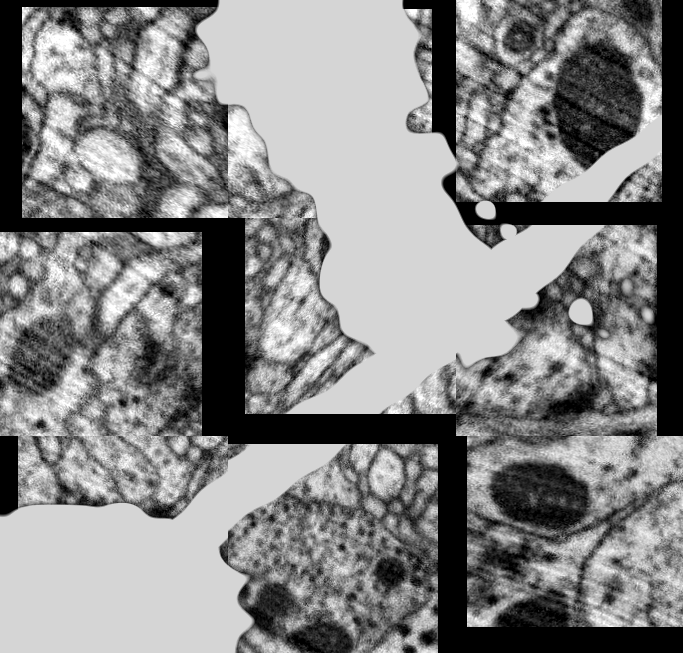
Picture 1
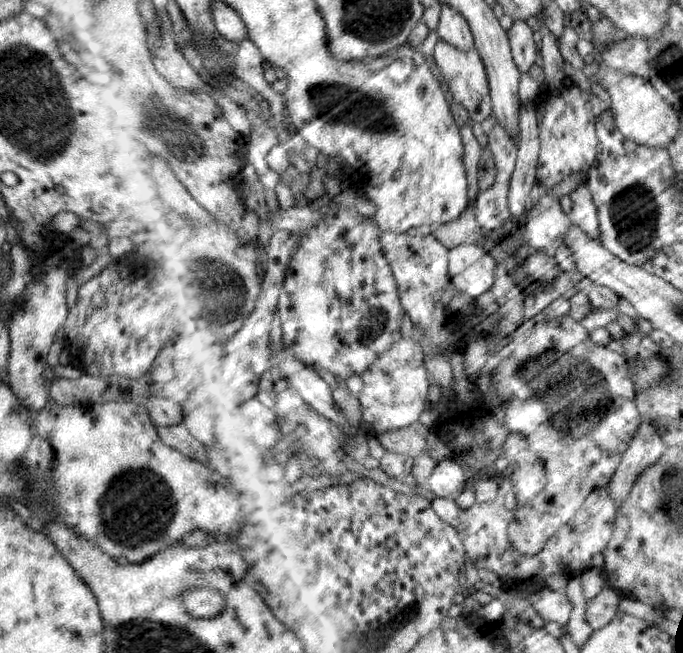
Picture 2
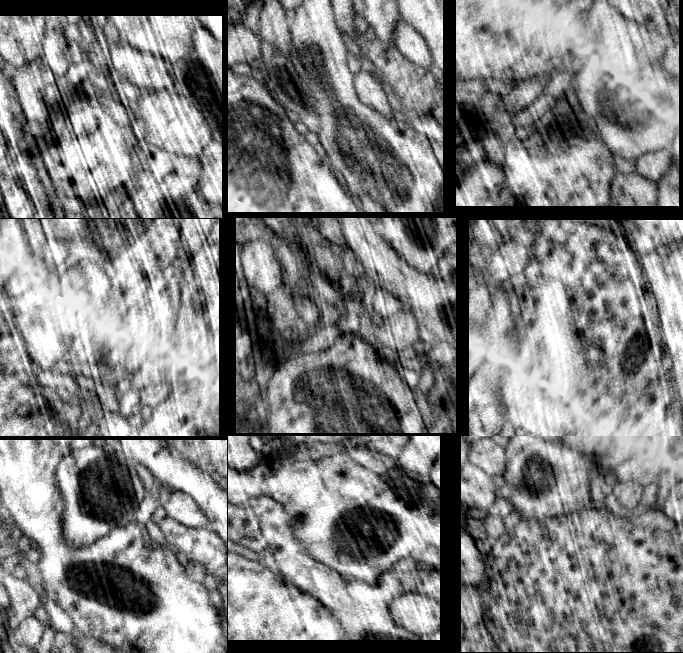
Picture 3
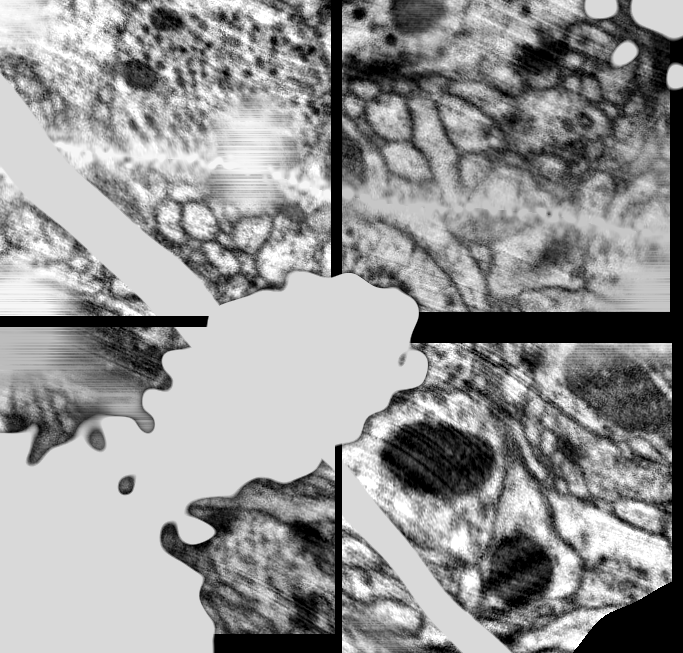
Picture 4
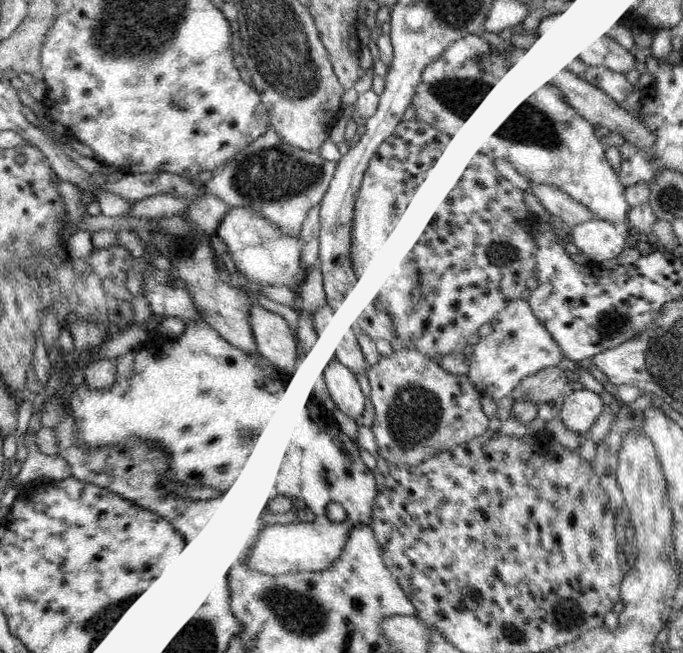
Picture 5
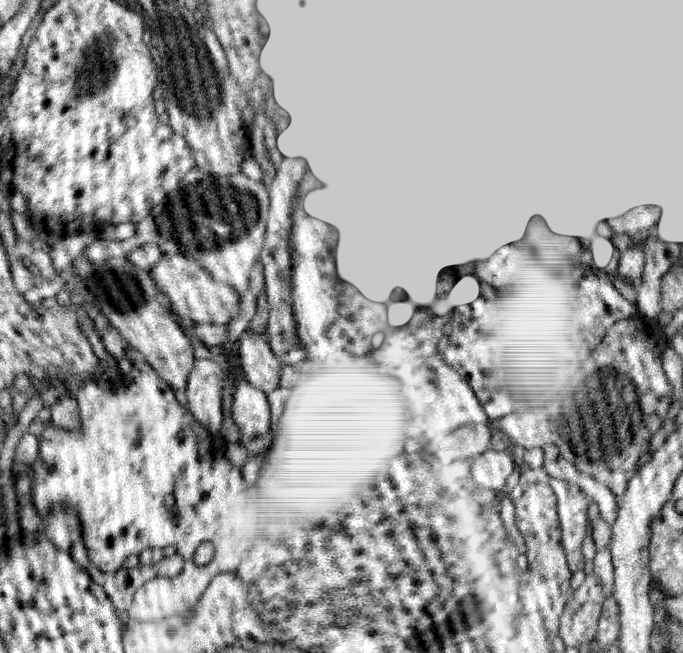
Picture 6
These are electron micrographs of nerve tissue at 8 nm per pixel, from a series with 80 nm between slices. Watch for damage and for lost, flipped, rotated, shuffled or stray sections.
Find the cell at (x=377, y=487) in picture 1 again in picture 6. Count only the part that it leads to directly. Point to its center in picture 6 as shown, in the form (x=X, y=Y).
(x=248, y=410)

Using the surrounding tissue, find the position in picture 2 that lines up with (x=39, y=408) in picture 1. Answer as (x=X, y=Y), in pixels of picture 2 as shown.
(x=579, y=430)

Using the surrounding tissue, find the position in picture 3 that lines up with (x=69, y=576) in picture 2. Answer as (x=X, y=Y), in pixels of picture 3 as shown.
(x=300, y=591)

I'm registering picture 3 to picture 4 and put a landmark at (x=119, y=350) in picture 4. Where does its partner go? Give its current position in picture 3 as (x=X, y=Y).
(x=334, y=414)

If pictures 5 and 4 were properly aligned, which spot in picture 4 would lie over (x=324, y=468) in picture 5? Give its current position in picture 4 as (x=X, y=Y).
(x=365, y=34)

